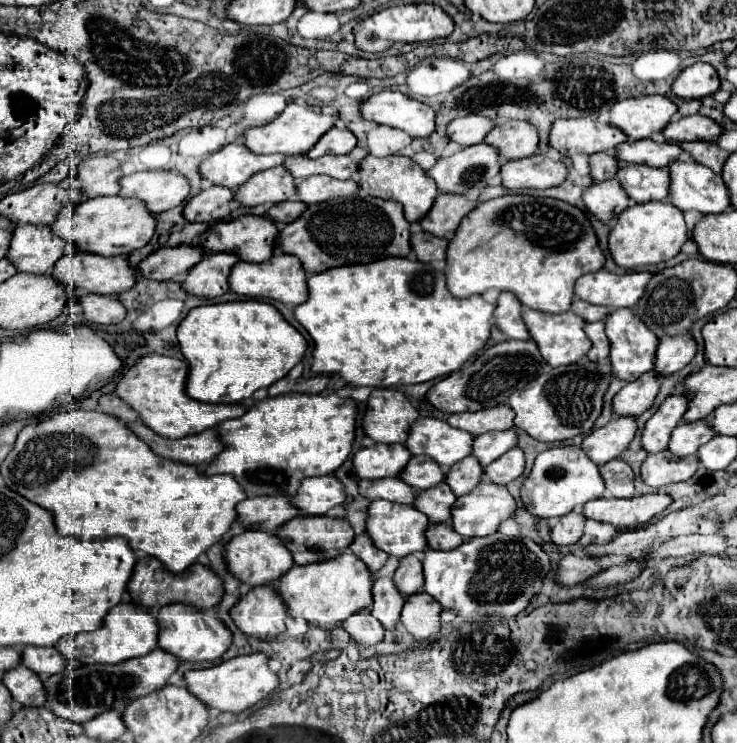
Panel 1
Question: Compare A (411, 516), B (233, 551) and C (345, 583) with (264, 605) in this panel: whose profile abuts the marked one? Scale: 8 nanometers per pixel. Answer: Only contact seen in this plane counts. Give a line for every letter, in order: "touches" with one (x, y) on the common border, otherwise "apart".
A: apart
B: touches (263, 585)
C: touches (282, 598)

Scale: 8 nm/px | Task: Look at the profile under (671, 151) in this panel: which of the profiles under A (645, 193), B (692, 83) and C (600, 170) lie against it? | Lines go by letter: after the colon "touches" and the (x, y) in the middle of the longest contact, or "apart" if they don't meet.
A: touches (644, 164)
B: apart
C: touches (617, 157)

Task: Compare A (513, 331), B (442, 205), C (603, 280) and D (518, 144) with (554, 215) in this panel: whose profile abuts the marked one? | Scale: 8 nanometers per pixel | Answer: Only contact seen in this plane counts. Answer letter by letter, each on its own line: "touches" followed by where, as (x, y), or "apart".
A: touches (514, 294)
B: touches (463, 219)
C: touches (581, 276)
D: apart

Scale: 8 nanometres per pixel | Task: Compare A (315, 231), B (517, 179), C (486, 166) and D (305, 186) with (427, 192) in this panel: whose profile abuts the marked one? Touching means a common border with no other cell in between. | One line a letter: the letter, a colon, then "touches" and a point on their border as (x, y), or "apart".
A: touches (392, 200)
B: apart
C: touches (434, 181)
D: touches (359, 185)

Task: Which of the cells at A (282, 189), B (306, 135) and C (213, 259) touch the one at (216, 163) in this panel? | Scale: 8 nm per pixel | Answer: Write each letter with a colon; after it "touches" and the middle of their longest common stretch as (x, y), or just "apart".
A: touches (256, 173)
B: touches (263, 153)
C: apart

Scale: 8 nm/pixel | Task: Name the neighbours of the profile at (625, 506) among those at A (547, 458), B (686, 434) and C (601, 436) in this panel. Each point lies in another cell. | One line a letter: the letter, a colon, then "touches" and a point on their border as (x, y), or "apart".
A: touches (592, 499)
B: apart
C: apart

